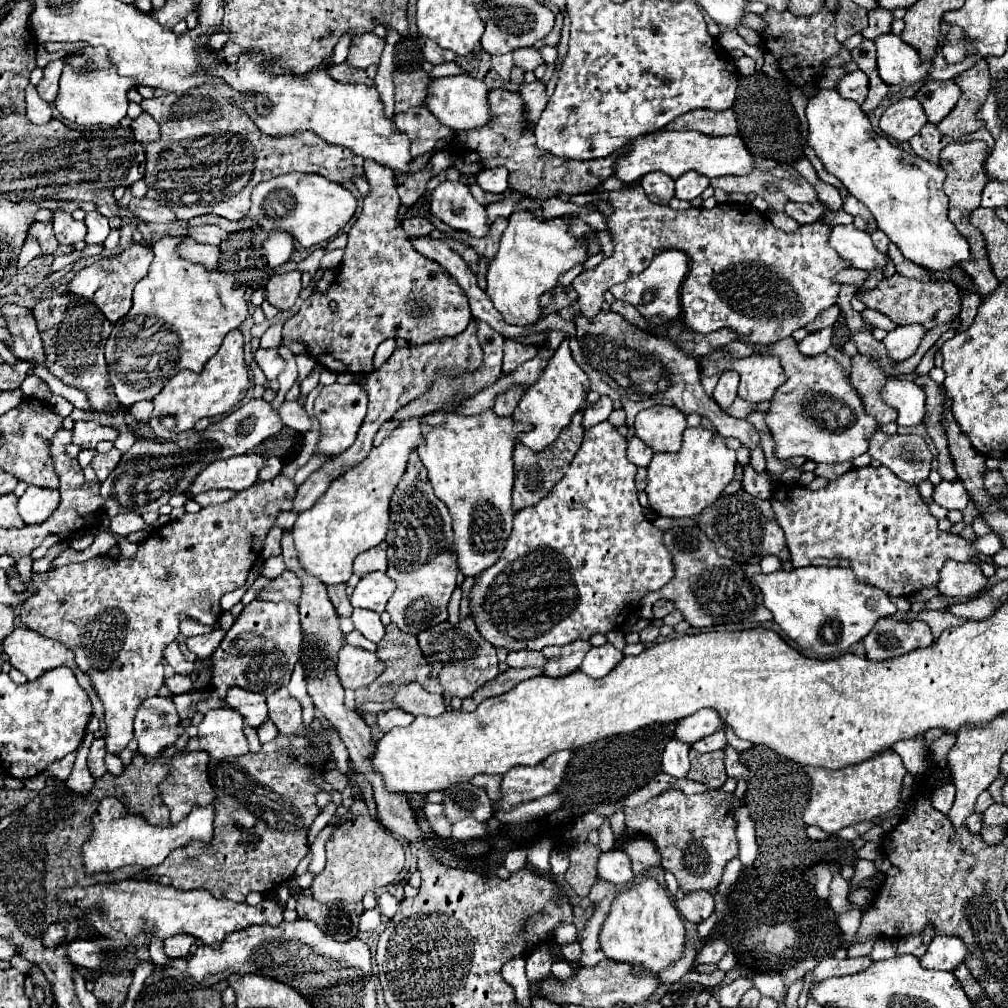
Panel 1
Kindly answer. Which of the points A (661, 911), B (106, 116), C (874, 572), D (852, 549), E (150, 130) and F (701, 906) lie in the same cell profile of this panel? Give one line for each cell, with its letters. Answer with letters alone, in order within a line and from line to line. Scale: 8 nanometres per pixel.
A
B
C D
E
F

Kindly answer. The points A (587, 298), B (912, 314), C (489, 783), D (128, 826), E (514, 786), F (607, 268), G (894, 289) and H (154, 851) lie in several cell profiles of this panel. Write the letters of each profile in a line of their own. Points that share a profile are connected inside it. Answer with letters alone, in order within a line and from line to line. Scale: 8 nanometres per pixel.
A F
B G
C
D H
E

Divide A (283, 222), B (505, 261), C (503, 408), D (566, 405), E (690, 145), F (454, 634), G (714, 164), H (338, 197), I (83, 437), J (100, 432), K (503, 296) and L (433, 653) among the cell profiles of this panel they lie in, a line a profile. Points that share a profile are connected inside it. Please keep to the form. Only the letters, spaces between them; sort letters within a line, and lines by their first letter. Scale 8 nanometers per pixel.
A H
B K
C
D
E G
F L
I J

